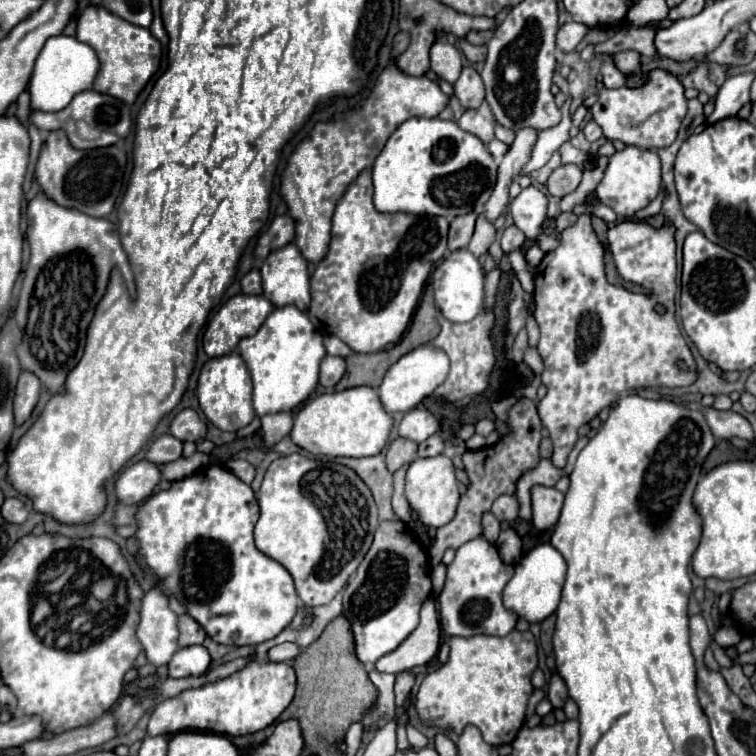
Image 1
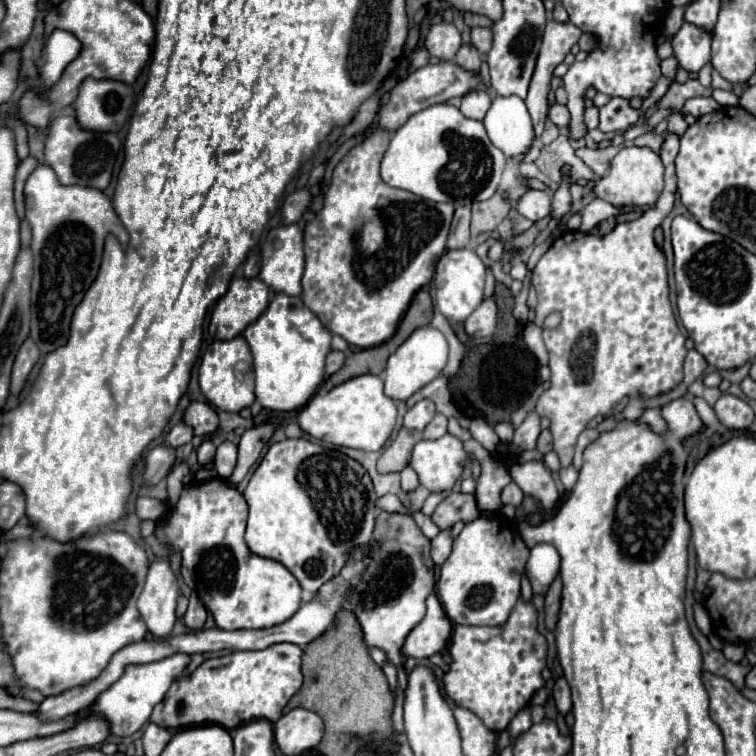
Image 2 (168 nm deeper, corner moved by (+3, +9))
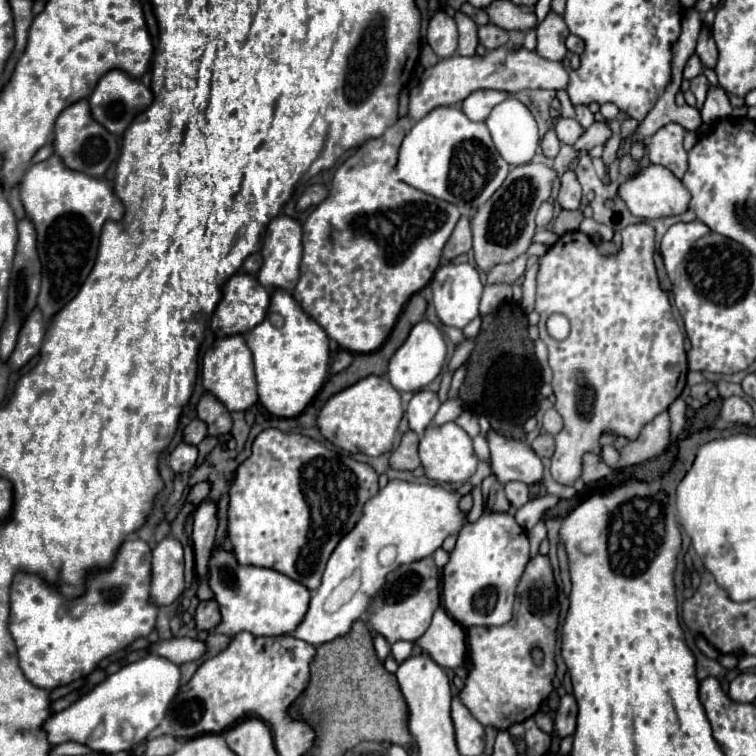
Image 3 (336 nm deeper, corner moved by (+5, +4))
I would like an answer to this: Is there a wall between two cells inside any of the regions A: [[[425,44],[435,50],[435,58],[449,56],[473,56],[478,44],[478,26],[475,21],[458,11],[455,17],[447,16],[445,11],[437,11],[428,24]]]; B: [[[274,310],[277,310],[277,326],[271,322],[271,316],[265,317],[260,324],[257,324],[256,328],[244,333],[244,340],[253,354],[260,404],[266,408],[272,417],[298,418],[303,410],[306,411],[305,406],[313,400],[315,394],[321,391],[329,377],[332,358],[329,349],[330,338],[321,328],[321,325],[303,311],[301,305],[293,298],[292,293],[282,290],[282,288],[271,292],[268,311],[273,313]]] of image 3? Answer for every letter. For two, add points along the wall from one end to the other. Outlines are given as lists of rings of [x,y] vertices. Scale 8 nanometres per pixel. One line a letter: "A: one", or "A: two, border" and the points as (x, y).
A: two, border (454, 18), (457, 29), (456, 54)
B: one

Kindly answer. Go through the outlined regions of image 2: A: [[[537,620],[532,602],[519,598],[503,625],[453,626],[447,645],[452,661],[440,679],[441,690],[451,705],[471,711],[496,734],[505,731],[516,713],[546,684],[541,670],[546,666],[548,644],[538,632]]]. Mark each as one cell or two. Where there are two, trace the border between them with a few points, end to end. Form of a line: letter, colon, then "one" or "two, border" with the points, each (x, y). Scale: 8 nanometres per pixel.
A: one

